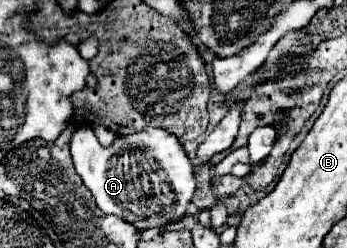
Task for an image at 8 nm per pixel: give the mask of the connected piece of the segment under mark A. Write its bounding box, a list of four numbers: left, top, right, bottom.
[71,128,195,230]

